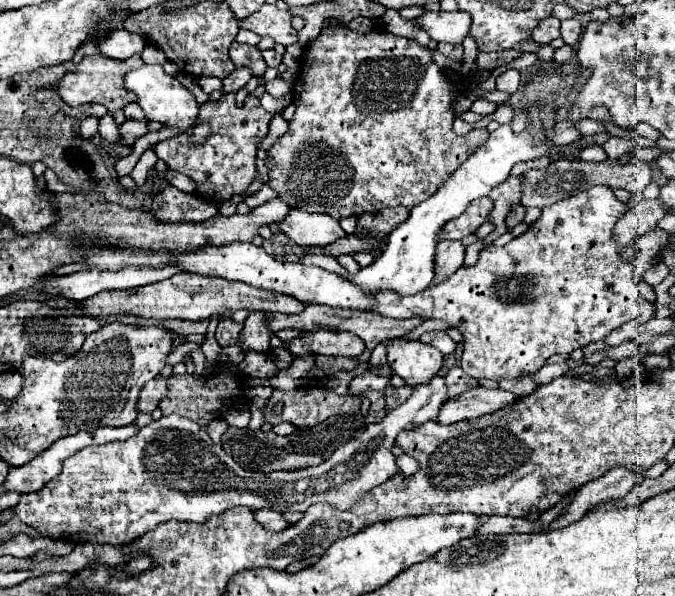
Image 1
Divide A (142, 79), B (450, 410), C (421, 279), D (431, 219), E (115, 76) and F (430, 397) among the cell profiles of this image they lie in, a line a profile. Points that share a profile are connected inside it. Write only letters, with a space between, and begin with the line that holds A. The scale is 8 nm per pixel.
A
B
C D
E
F

